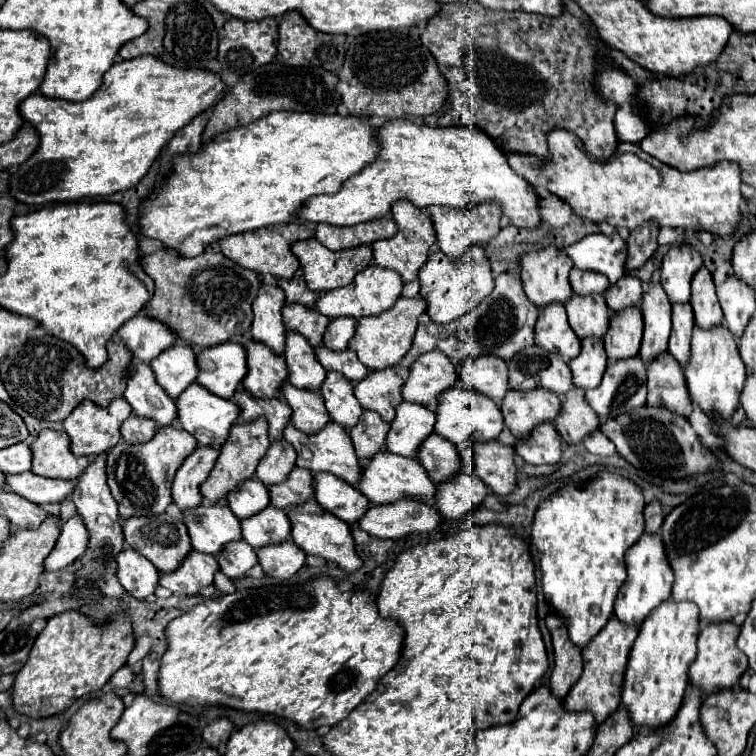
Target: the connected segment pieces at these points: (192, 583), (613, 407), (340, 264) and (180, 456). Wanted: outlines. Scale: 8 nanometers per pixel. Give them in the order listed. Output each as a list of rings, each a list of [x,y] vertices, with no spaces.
[[[191,550],[179,566],[179,570],[159,574],[159,584],[179,596],[193,596],[199,588],[213,584],[213,574],[219,570],[215,556]]]
[[[625,358],[621,362],[609,362],[603,380],[597,388],[587,390],[585,394],[589,406],[597,412],[599,420],[605,422],[607,418],[615,418],[617,414],[623,414],[627,410],[645,406],[647,402],[647,366],[641,362],[641,358]]]
[[[315,238],[309,240],[299,240],[293,244],[293,254],[299,258],[301,266],[303,266],[303,274],[305,274],[305,282],[311,290],[315,292],[329,292],[341,286],[349,286],[355,278],[357,272],[361,272],[367,264],[371,264],[373,252],[371,246],[357,246],[357,248],[347,248],[341,252],[333,252],[327,246],[323,246],[321,242],[317,242]]]
[[[165,426],[165,430],[157,430],[151,442],[145,444],[119,442],[117,446],[113,446],[113,450],[107,452],[107,484],[111,488],[113,498],[119,502],[119,516],[125,520],[131,516],[163,514],[165,508],[173,502],[173,476],[195,448],[195,438],[175,426]]]

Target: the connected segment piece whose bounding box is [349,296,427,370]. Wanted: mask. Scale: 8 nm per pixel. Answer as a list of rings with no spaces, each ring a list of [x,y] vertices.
[[[421,296],[415,298],[399,298],[393,308],[381,312],[379,316],[363,316],[357,320],[355,336],[349,340],[349,348],[357,352],[357,358],[369,368],[369,370],[381,370],[395,366],[411,348],[417,318],[427,310],[427,304]]]

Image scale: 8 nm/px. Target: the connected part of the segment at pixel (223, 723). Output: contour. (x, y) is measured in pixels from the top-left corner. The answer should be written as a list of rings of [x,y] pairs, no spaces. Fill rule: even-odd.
[[[217,718],[203,730],[203,740],[213,748],[225,750],[225,744],[233,730],[235,730],[235,724],[229,718]]]

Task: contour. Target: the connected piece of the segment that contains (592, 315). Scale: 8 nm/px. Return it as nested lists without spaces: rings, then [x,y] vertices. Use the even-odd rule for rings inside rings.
[[[573,298],[569,300],[567,316],[569,316],[569,326],[579,338],[587,336],[603,336],[609,326],[611,310],[605,304],[605,298]]]

